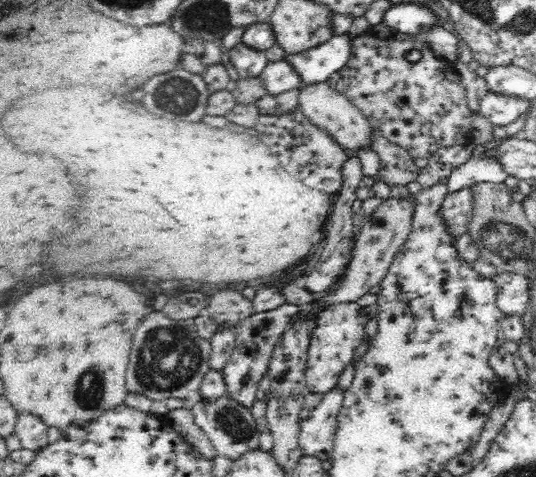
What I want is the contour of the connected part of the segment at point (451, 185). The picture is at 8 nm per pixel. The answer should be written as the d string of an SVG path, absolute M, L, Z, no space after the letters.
M469 158L463 165L456 167L445 179L447 193L471 188L476 183L504 183L508 175L501 164L493 158Z

